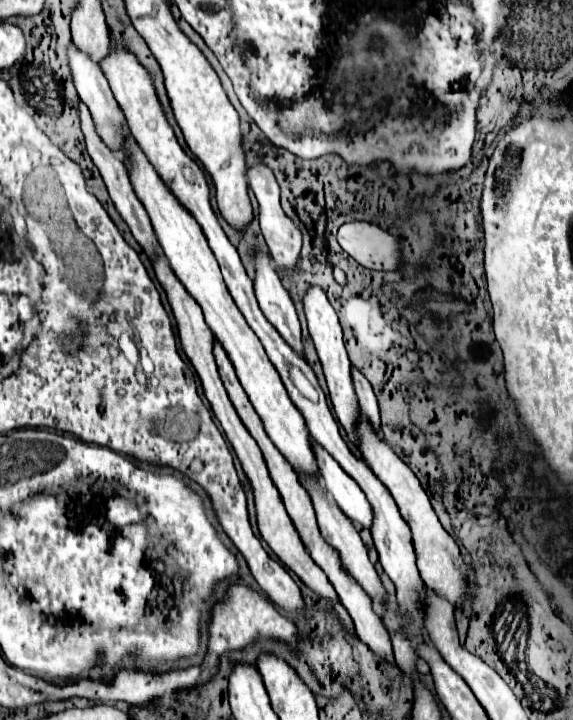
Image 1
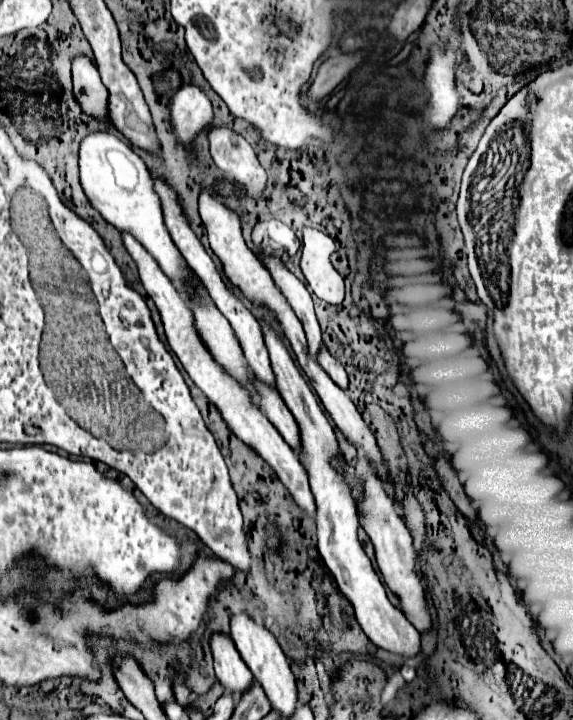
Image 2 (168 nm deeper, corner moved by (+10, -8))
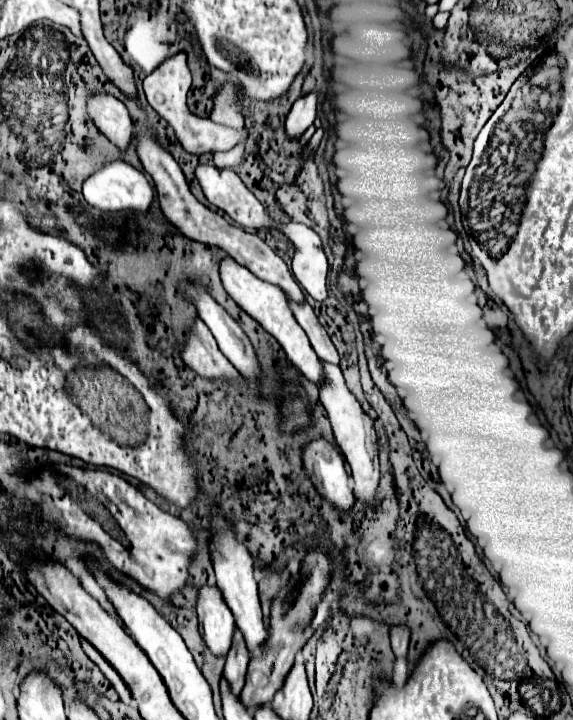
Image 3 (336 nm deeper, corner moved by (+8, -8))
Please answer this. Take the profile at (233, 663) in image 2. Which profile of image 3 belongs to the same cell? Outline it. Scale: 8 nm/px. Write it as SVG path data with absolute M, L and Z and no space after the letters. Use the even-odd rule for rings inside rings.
M202 586L198 592L198 604L196 604L198 620L200 620L200 632L214 656L226 656L232 648L232 636L234 636L234 616L224 606L222 594L218 588Z

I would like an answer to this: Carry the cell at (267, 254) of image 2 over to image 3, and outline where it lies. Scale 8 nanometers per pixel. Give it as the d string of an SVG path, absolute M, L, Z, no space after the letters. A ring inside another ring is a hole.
M134 122L134 132L132 132L132 140L136 144L136 152L138 152L138 158L144 166L144 170L152 176L154 180L154 186L156 186L156 192L158 192L158 200L160 200L160 208L164 212L164 216L188 238L192 240L198 240L198 242L204 242L204 244L214 244L218 248L222 248L224 252L228 252L238 264L246 266L250 272L254 272L256 276L260 276L262 280L266 282L272 282L276 286L280 286L288 298L296 304L306 304L306 298L304 298L304 292L302 288L298 286L296 278L292 276L292 272L288 270L286 262L282 260L282 256L272 250L264 240L260 240L256 234L248 234L244 232L242 228L238 226L232 226L222 214L218 212L212 212L210 208L206 208L204 204L200 204L188 184L186 184L186 178L178 166L178 162L172 158L172 154L160 144L158 140L158 134L152 126L140 126Z

